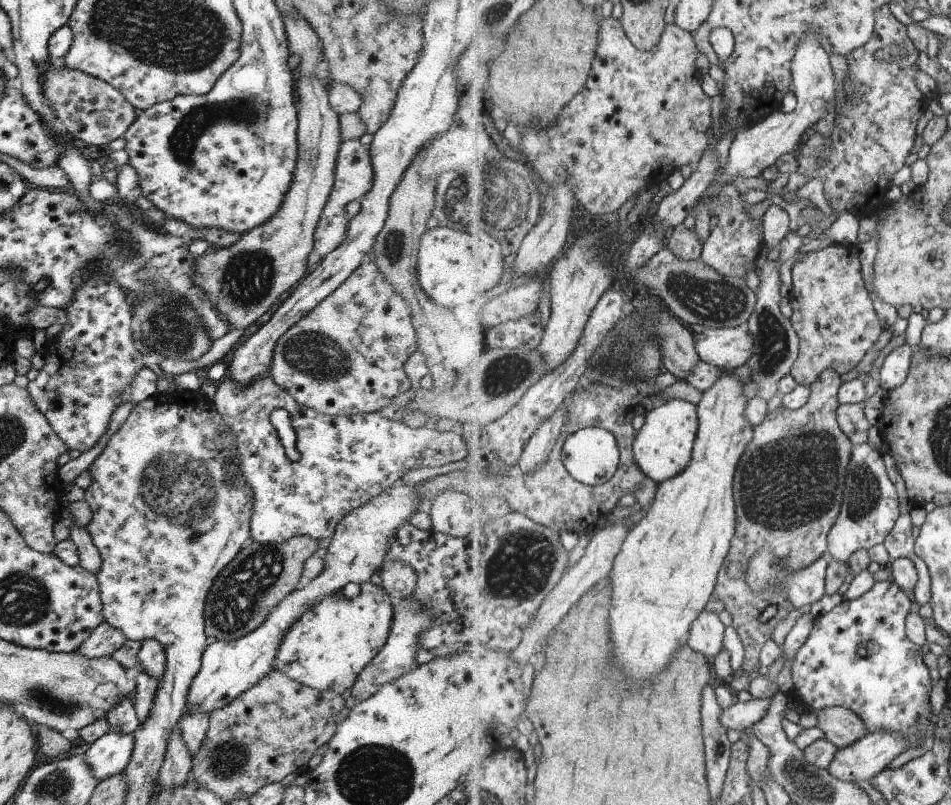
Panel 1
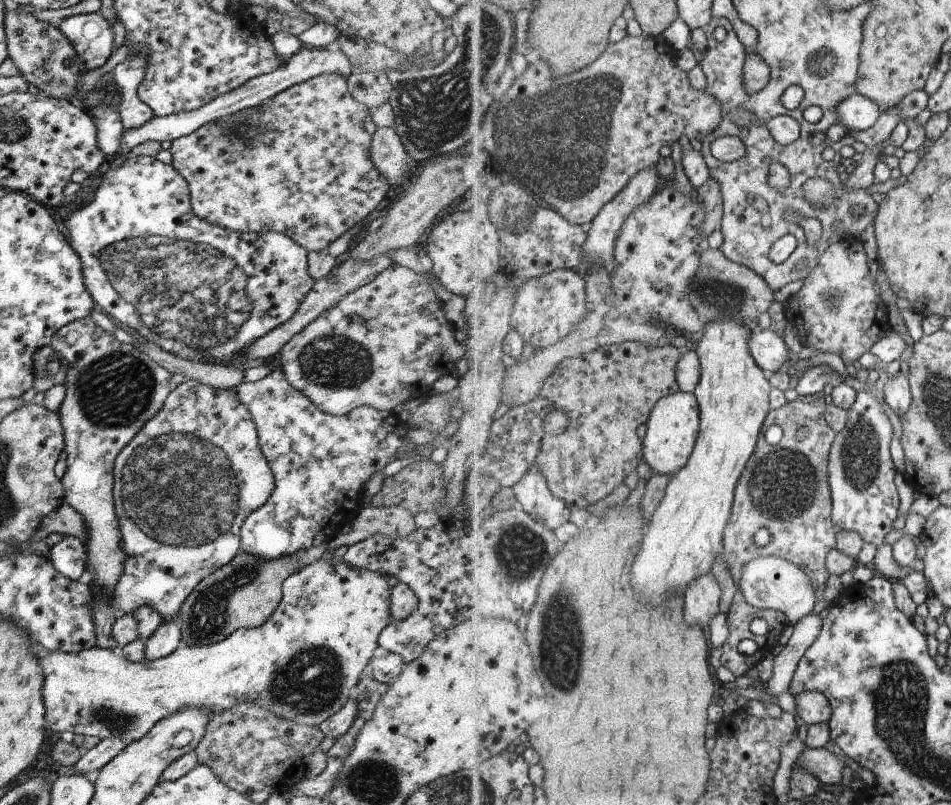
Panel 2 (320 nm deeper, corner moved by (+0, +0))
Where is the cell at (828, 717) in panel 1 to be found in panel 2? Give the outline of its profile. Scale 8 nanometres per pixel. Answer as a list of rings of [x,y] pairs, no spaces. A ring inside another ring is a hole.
[[[803,691],[794,697],[796,714],[808,726],[830,722],[833,709],[823,692]]]

